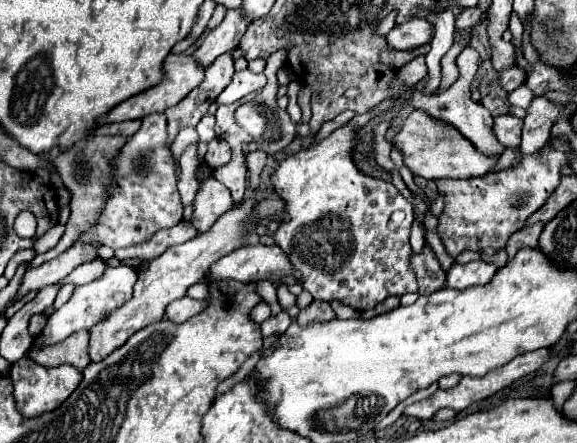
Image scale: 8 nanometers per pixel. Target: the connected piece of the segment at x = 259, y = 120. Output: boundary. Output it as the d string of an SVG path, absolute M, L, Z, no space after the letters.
M277 50L277 52L273 52L273 54L267 58L267 66L265 66L265 70L263 70L263 74L267 76L265 88L261 90L259 96L255 96L251 102L239 106L237 112L235 112L235 118L237 118L239 126L241 126L243 130L247 130L247 132L255 138L255 144L259 146L259 150L263 150L263 152L267 152L267 154L281 152L281 150L283 150L285 146L289 146L289 144L293 142L293 138L295 138L295 124L291 122L289 114L277 106L277 88L279 88L279 84L277 84L275 72L285 66L285 60L287 60L287 54L285 54L285 52L287 52L287 50Z

